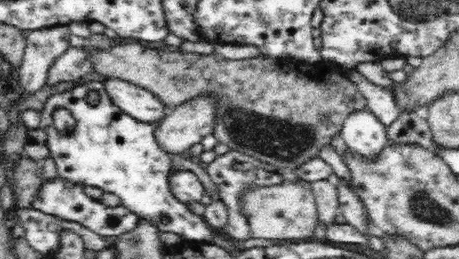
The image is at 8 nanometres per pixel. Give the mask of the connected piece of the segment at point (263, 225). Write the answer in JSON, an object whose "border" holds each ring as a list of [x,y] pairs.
{"border":[[[306,181],[285,182],[272,186],[246,185],[237,196],[241,214],[247,219],[251,238],[263,240],[315,240],[317,224],[321,223],[316,198]]]}

